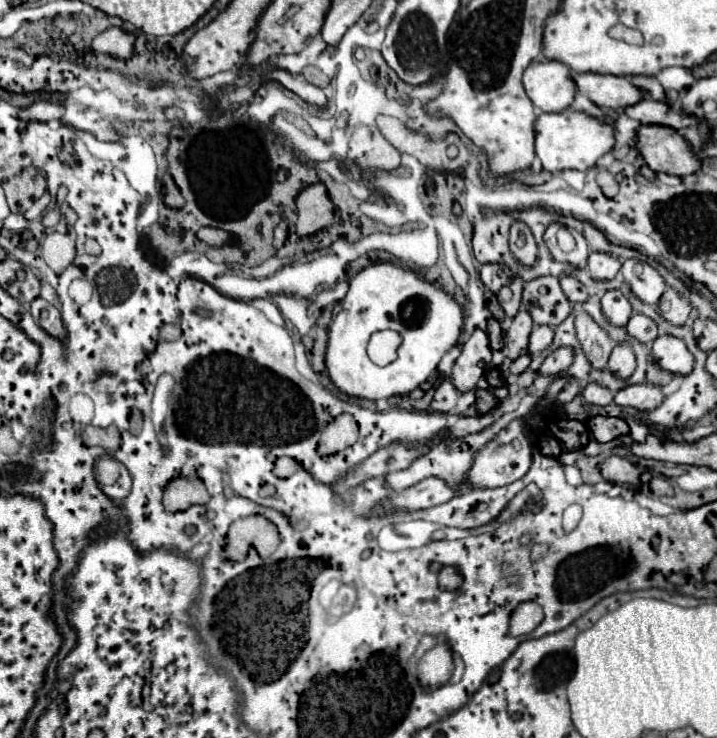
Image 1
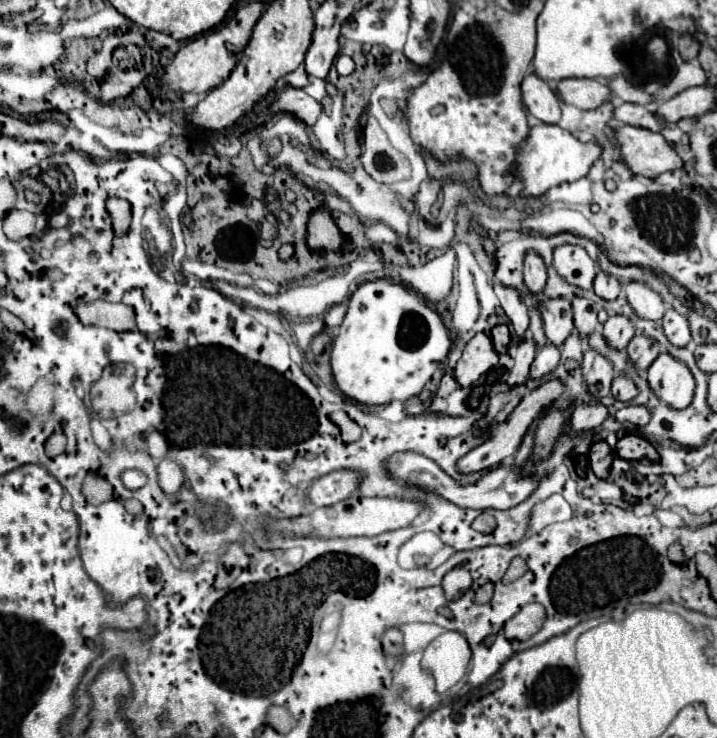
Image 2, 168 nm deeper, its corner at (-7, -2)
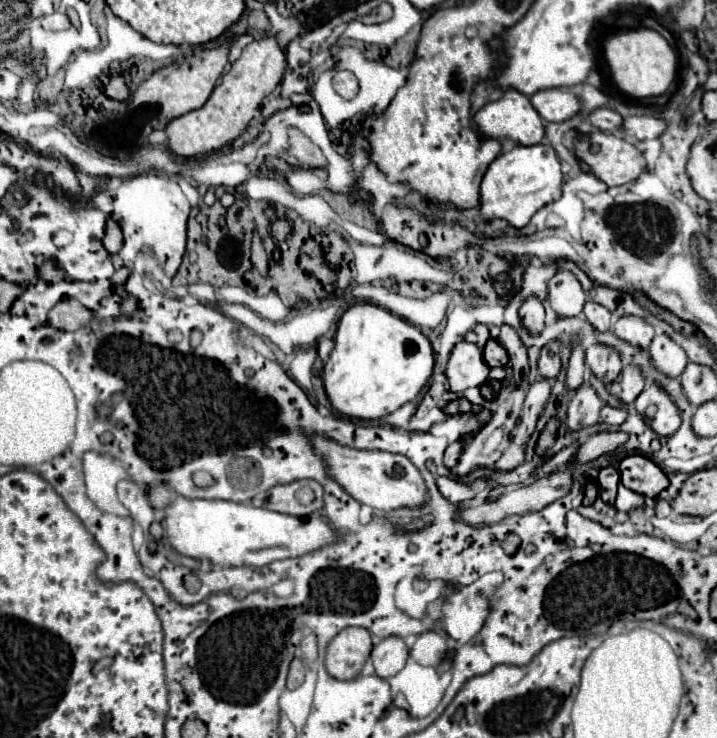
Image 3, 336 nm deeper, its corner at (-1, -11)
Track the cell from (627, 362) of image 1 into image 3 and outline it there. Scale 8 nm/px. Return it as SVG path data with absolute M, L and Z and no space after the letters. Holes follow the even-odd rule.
M604 406L600 412L600 422L606 422L610 426L620 426L626 420L626 410L620 408L612 408L612 406Z

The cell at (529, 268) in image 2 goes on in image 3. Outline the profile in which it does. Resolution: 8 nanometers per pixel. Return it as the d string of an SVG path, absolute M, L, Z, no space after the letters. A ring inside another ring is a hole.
M526 298L520 308L520 320L530 334L540 334L544 328L544 304L538 298Z

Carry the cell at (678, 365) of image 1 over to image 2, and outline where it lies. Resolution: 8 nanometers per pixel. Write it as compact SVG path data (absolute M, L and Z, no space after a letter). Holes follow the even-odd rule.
M660 353L650 365L646 379L654 393L670 407L684 409L690 405L696 381L692 379L688 365L680 363L680 359L668 353Z

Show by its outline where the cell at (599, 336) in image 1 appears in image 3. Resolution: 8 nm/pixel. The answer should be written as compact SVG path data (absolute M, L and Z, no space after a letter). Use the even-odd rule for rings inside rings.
M582 386L580 390L574 392L568 404L568 416L566 416L566 426L570 432L576 432L584 426L594 426L598 424L602 402L596 396L596 392L590 386Z

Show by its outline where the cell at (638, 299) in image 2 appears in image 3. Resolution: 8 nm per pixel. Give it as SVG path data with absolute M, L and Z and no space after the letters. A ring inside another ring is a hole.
M626 316L626 318L620 318L616 324L614 324L614 334L628 342L630 346L636 346L640 350L646 350L654 338L654 328L642 320L642 318L636 318L636 316Z

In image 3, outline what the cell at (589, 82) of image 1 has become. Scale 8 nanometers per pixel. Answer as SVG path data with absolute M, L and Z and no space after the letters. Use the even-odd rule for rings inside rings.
M558 88L540 90L530 96L530 102L534 110L548 122L564 122L580 110L578 96Z

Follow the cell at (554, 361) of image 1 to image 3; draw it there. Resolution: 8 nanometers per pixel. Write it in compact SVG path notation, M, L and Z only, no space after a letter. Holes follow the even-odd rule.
M440 476L440 478L436 478L436 486L446 500L450 500L452 504L458 504L458 502L470 500L470 498L478 496L482 490L486 490L486 480L474 480L472 484L464 484L452 476Z

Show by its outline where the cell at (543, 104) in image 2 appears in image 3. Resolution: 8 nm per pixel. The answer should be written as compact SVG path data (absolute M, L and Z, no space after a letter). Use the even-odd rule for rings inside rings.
M506 90L500 100L488 102L486 106L482 106L474 114L474 122L476 122L476 128L482 134L482 138L494 138L494 140L510 138L520 146L540 144L542 138L544 138L544 124L542 124L540 114L532 108L528 96L524 96L524 94L516 92L516 90Z

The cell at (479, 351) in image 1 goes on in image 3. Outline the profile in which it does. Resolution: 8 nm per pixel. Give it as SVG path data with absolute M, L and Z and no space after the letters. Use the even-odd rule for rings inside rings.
M458 342L446 366L446 378L452 392L464 392L470 386L482 386L488 380L490 366L484 362L476 344Z

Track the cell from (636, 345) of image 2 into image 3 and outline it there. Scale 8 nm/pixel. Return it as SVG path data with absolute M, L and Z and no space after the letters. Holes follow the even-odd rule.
M624 366L620 378L608 388L612 396L616 396L620 402L624 404L630 404L634 402L640 392L644 388L644 378L642 378L642 372L636 368L636 366Z

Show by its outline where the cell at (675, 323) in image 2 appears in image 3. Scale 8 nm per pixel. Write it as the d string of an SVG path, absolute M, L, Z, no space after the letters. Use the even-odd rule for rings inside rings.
M666 334L654 336L648 352L652 366L670 378L678 378L688 364L686 352L676 342L672 342Z

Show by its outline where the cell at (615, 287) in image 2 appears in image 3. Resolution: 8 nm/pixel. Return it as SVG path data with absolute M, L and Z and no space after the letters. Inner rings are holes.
M588 300L584 304L584 316L592 324L592 328L596 328L598 332L608 332L612 328L612 314L596 302Z

